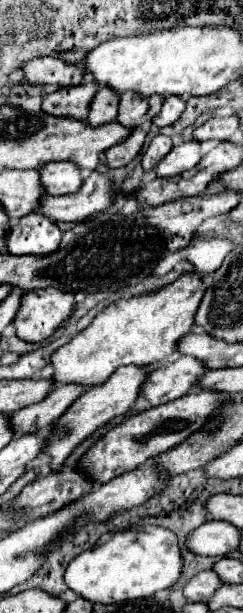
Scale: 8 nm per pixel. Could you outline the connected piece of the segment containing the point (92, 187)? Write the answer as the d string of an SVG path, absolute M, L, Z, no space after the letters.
M92 172L82 188L64 196L42 196L38 202L38 214L44 214L62 222L82 222L102 210L106 210L114 198L110 196L112 182L100 172Z

